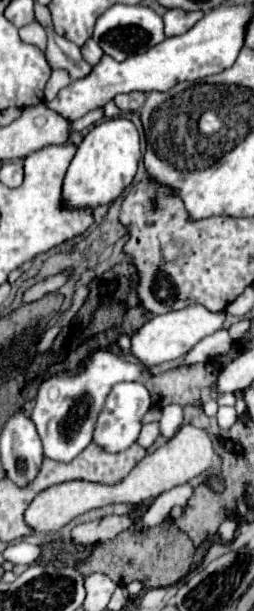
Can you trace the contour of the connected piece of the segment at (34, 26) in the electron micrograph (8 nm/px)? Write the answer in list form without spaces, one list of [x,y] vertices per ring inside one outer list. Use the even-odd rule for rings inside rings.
[[[32,22],[32,24],[26,24],[24,28],[20,28],[20,38],[26,42],[26,44],[34,44],[38,46],[40,50],[46,50],[46,32],[44,28],[38,24],[38,22]]]

